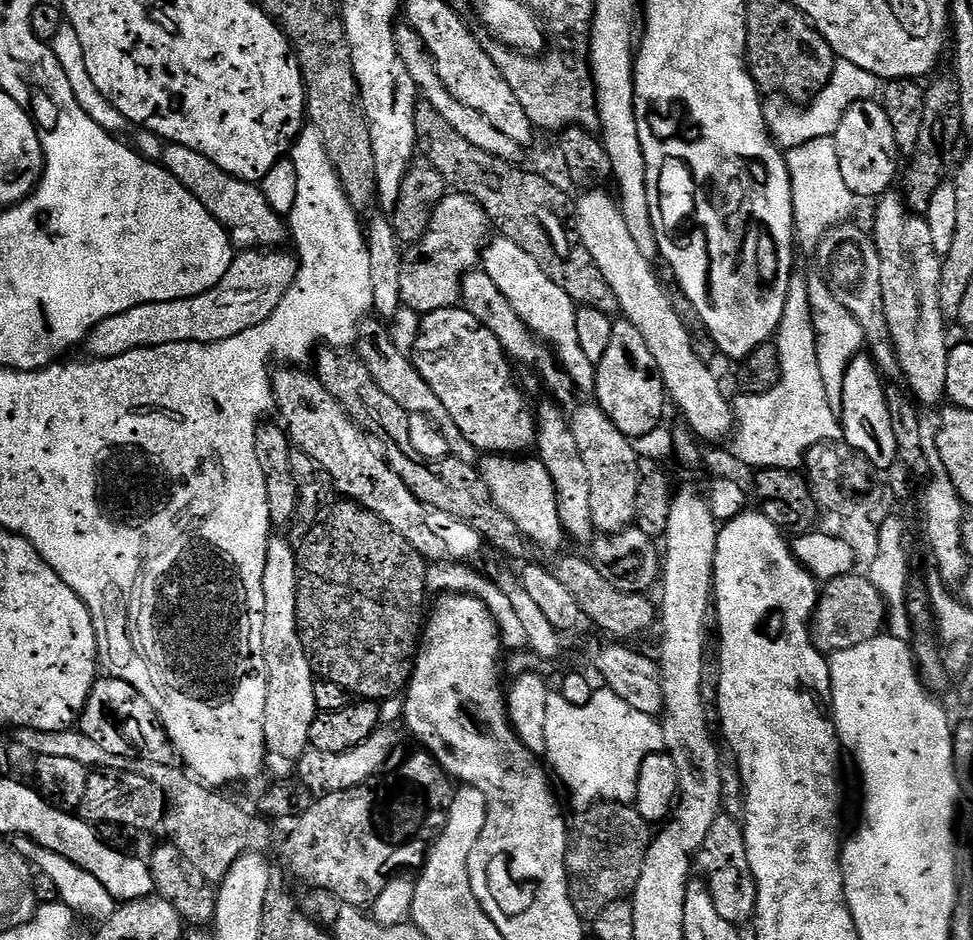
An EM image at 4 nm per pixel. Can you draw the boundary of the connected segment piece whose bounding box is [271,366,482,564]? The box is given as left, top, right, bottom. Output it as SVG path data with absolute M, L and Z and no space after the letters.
M280 366L277 369L277 372L275 369L271 373L271 377L272 402L275 415L280 415L278 417L279 423L287 432L289 441L303 455L314 458L314 462L318 462L318 466L322 466L322 470L326 470L326 474L330 474L333 489L339 495L341 492L344 495L341 497L345 501L358 504L366 511L374 513L383 524L388 524L398 535L406 538L406 542L410 542L410 546L414 546L414 550L418 550L418 554L422 554L425 561L455 564L457 562L468 562L471 556L479 554L482 541L478 530L474 530L458 518L450 518L450 514L434 512L418 498L414 498L414 494L410 494L406 482L402 482L402 478L398 478L398 474L394 474L394 470L384 459L384 453L380 451L372 437L363 432L350 419L348 412L334 398L334 394L330 394L324 389L322 381L311 371L308 371L309 373L300 372L304 370L296 366Z

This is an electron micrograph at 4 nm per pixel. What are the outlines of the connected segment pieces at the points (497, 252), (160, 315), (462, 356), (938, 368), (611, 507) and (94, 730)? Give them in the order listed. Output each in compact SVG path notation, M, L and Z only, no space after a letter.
M502 235L489 239L484 245L482 271L490 274L490 278L494 278L494 286L498 286L502 294L506 294L506 302L510 302L518 318L522 318L522 322L526 322L530 331L539 336L541 341L555 352L560 367L567 372L577 389L581 393L595 393L596 365L590 362L590 358L586 358L586 354L582 354L576 325L578 306L570 298L570 294L566 294L562 286L550 282L542 266L538 266L538 262L534 262L534 258L526 254L526 250L514 246L514 242L510 242Z
M244 250L233 255L232 265L226 274L210 290L194 298L182 298L174 302L154 302L134 306L122 314L114 314L89 330L82 348L89 357L97 360L114 358L139 348L153 348L167 344L213 344L234 334L258 326L274 314L278 302L290 290L296 277L298 260L291 251Z
M463 306L427 313L421 319L418 340L414 342L414 350L410 353L410 359L412 365L418 370L418 374L422 374L422 378L426 378L426 386L430 386L430 390L434 390L434 394L438 394L438 402L442 402L442 406L446 406L446 414L450 414L450 418L454 418L454 426L458 426L458 430L462 430L462 434L466 434L466 442L470 442L481 453L520 454L525 451L523 448L531 449L535 445L536 418L533 409L531 407L528 409L528 400L524 397L523 390L516 385L516 376L512 373L513 361L498 342L498 338L494 338L494 334L490 334L490 330L486 330L486 326L482 326L478 322L478 318L474 318L474 314L467 312Z
M889 190L875 201L876 221L870 227L870 235L876 242L878 258L882 262L882 302L886 310L886 322L890 330L892 345L896 351L896 361L900 363L899 375L904 376L903 383L907 391L921 405L936 404L945 399L946 390L946 362L950 339L944 329L946 317L940 305L940 269L942 257L934 250L934 241L930 235L930 226L921 213L912 212L904 203L903 195L899 191Z
M595 402L580 404L573 412L570 412L570 423L572 433L578 442L578 454L582 454L582 463L586 465L586 478L590 478L590 514L592 523L601 533L611 534L622 532L633 523L634 517L634 494L638 488L638 466L640 460L636 452L632 449L633 441L620 433L618 426L606 418L606 414Z
M104 674L92 684L88 697L84 702L84 708L80 711L78 730L86 734L102 750L109 754L121 756L125 762L156 762L175 765L178 760L178 753L168 743L164 735L164 728L160 725L160 719L156 712L130 686L130 682L122 682L118 678Z

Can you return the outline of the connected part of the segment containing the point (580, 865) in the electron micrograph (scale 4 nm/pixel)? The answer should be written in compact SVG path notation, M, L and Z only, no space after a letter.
M597 802L577 812L576 821L570 824L564 859L570 902L574 902L580 917L596 918L611 903L631 897L638 886L654 828L632 804Z

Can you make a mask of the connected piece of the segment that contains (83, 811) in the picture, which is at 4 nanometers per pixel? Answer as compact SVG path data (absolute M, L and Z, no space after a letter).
M93 768L89 771L86 792L78 815L93 826L117 824L120 828L133 828L136 832L152 832L164 822L166 801L162 790L135 770L123 768Z

